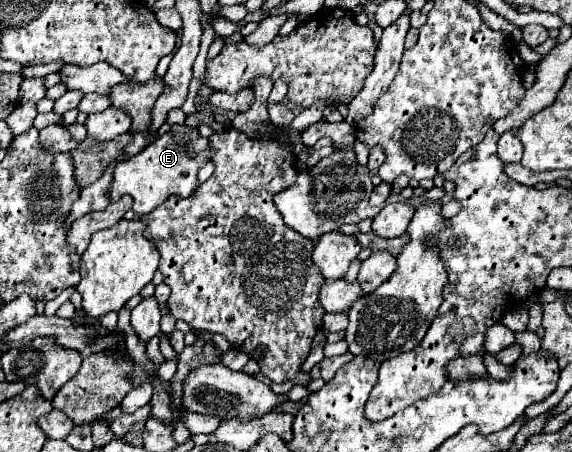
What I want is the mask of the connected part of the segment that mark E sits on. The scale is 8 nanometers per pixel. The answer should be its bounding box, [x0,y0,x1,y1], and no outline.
[109,123,213,215]

